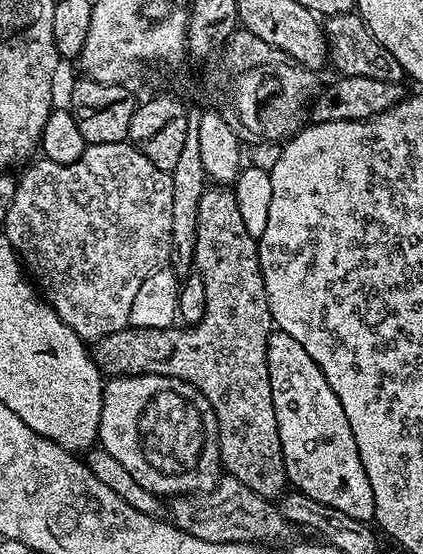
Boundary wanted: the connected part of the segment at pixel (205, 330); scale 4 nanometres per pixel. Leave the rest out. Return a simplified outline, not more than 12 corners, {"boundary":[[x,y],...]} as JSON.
{"boundary":[[205,187],[206,314],[91,345],[105,377],[173,376],[210,402],[220,463],[289,487],[266,362],[260,245],[236,193]]}

